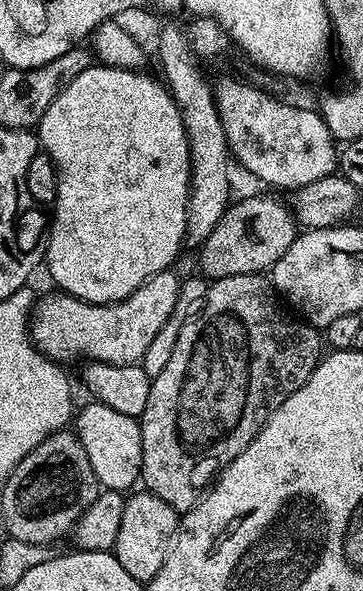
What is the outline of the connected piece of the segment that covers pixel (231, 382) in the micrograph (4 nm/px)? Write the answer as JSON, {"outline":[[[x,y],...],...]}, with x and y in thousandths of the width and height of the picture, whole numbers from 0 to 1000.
{"outline":[[[719,462],[590,474],[559,526],[493,560],[460,621],[419,640],[416,668],[405,668],[405,689],[383,709],[394,750],[383,814],[490,870],[543,856],[609,795],[680,763],[741,704],[846,648],[890,602],[887,565],[815,535],[785,536],[771,514],[749,474]]]}

